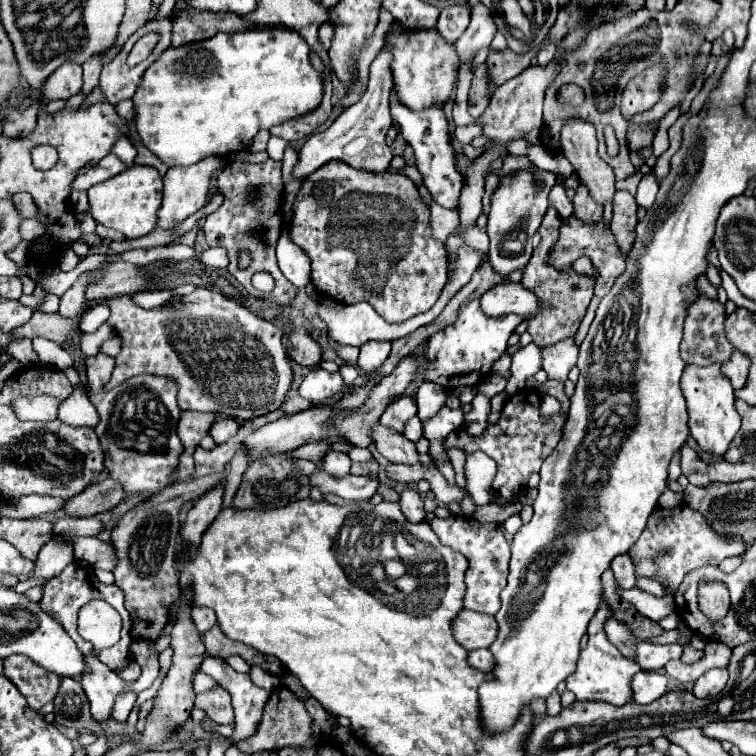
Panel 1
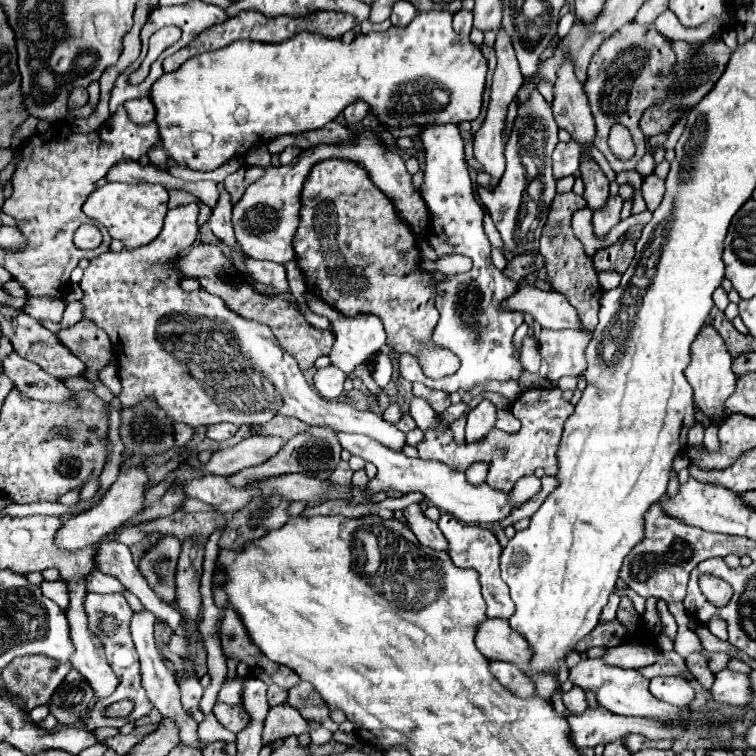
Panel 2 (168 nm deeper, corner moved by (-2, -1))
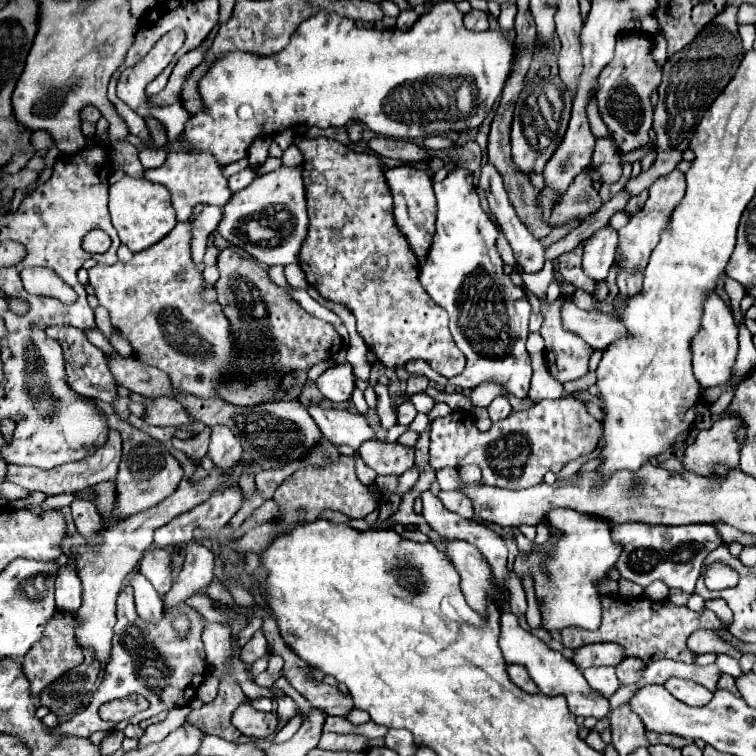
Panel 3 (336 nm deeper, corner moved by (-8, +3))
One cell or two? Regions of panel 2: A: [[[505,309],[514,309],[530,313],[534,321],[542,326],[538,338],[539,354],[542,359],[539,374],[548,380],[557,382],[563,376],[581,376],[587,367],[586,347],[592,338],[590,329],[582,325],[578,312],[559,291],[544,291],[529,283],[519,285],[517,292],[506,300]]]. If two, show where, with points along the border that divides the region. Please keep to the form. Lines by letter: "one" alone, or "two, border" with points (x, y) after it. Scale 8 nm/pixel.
A: two, border (542, 328), (546, 327), (555, 330), (569, 328), (591, 333)

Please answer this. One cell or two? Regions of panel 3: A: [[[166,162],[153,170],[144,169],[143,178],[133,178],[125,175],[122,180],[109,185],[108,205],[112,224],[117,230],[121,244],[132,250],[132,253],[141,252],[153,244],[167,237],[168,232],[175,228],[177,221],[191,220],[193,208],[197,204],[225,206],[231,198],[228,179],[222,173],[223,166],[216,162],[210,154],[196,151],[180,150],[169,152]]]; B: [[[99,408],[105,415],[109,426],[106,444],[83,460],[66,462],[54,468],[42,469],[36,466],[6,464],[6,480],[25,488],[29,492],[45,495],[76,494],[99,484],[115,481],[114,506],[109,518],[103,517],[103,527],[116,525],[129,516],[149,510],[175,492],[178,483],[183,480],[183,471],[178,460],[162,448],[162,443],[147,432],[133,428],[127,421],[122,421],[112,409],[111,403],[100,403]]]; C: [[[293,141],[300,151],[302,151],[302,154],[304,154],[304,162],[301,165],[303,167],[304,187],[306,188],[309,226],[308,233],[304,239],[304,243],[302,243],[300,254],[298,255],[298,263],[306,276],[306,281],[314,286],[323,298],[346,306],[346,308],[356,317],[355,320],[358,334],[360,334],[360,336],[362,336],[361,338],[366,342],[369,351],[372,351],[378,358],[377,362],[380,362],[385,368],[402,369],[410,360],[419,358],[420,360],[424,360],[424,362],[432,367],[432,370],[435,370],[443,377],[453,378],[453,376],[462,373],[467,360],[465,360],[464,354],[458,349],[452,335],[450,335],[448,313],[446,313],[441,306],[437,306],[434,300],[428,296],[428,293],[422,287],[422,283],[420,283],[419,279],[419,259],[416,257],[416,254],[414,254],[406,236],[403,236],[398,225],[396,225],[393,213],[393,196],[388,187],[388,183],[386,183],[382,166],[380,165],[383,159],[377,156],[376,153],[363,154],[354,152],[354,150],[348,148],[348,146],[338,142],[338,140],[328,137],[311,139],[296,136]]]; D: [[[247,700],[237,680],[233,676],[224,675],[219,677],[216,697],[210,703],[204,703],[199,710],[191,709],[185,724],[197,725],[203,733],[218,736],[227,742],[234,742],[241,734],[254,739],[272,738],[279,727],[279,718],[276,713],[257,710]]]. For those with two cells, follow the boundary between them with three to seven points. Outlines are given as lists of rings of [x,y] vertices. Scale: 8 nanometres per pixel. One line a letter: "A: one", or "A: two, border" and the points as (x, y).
A: two, border (143, 177), (159, 183), (167, 189), (177, 220)
B: two, border (109, 429), (115, 428), (119, 432), (122, 443), (115, 480)
C: one
D: two, border (247, 701), (242, 702), (230, 716), (231, 723), (241, 733)

